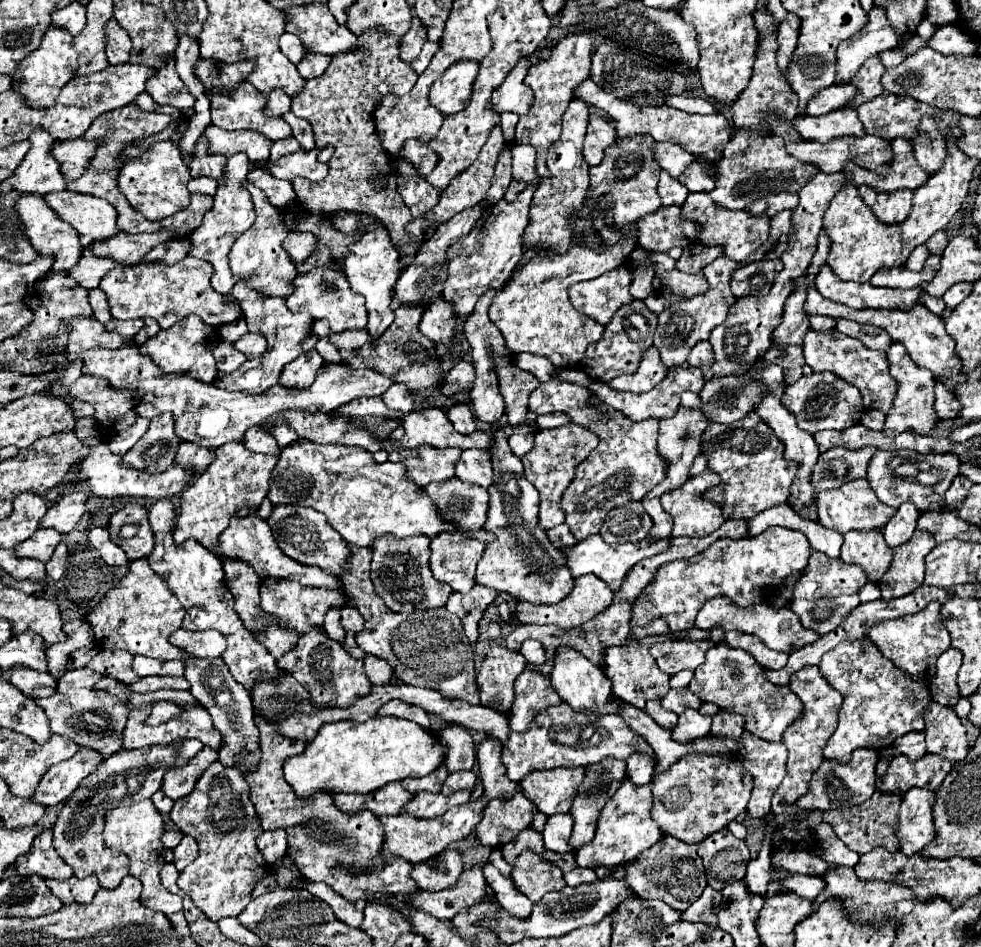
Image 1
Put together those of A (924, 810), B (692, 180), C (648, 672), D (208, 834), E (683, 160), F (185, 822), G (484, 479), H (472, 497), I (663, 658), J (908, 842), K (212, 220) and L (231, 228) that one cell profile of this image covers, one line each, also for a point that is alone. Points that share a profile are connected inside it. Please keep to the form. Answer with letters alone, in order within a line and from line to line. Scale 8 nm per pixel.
A J
B
C
D F
E
G
H
I
K L

